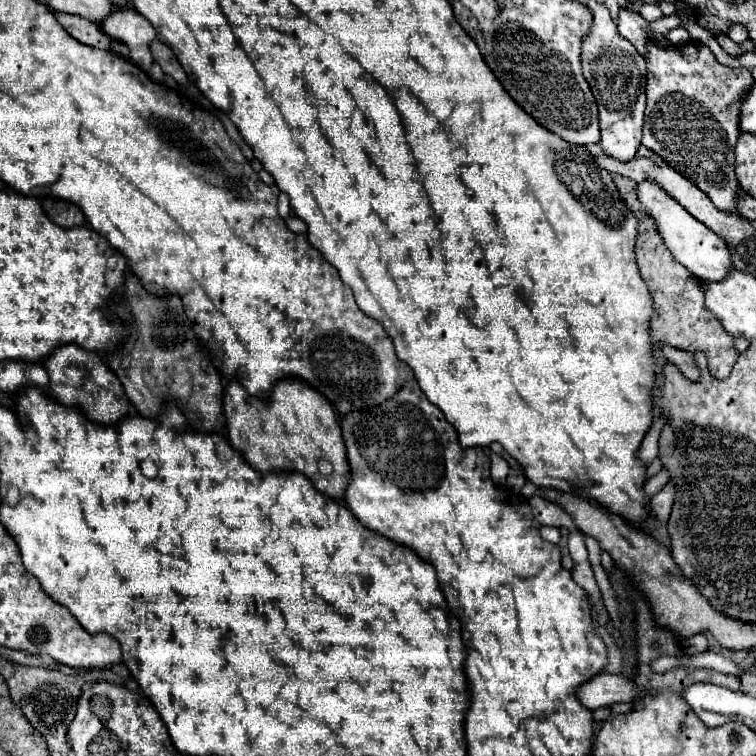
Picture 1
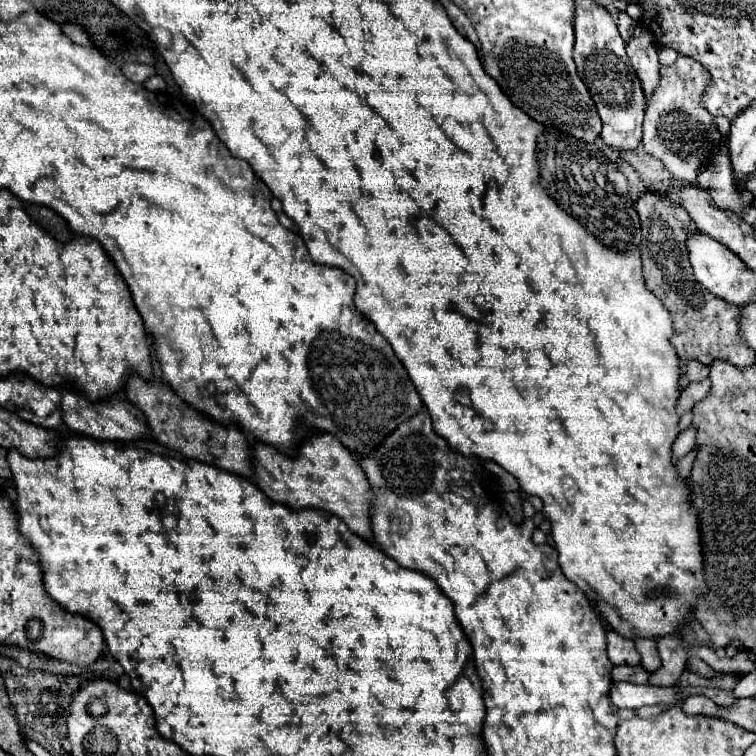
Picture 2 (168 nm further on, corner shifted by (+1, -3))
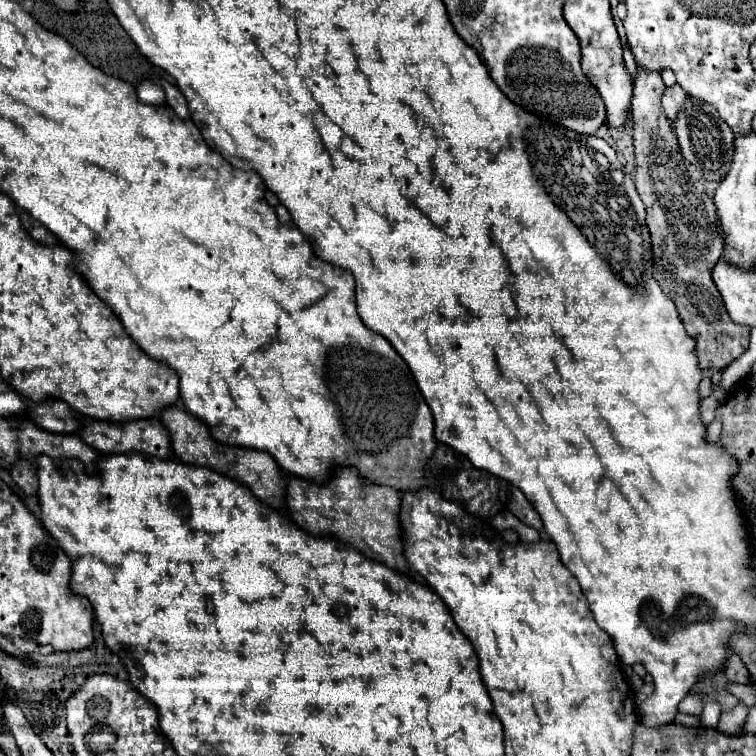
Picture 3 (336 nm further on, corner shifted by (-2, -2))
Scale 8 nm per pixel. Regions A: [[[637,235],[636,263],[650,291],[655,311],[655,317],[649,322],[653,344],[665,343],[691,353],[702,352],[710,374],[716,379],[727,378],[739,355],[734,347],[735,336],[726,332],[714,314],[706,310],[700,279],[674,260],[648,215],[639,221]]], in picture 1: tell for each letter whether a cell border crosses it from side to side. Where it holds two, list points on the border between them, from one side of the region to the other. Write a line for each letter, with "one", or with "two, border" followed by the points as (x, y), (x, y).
A: one

